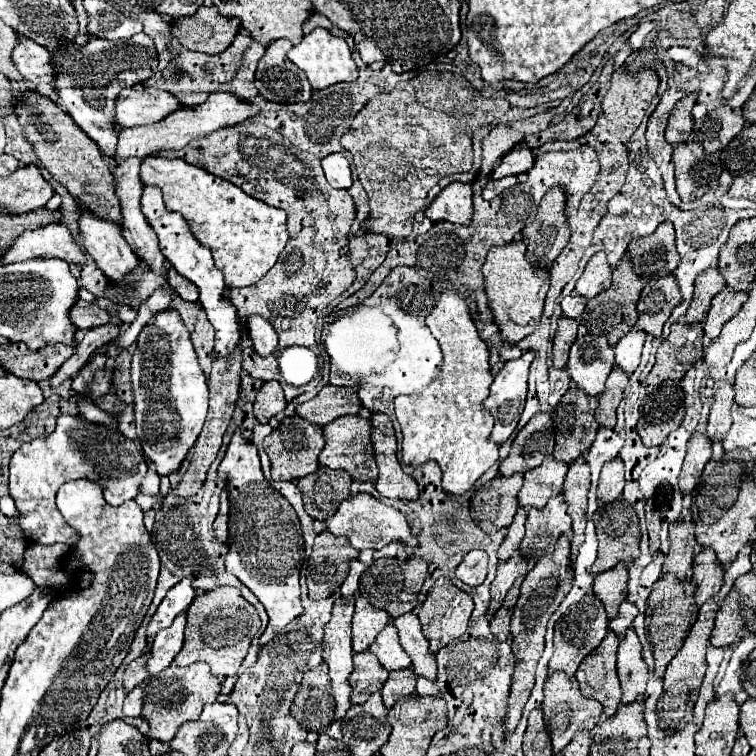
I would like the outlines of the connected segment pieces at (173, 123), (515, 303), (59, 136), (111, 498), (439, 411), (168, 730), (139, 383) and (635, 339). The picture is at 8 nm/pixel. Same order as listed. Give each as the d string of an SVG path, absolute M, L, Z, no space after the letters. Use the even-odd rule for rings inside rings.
M212 92L212 94L208 94L206 102L192 106L192 108L190 106L178 108L178 110L170 112L168 116L164 116L160 122L154 122L148 126L138 126L138 128L122 128L118 132L118 146L112 156L112 162L120 164L128 158L144 158L148 154L152 156L162 150L180 150L180 148L188 146L192 140L204 138L220 128L240 124L258 114L260 114L260 108L256 104L250 104L248 100L240 100L238 96L234 96L230 92Z
M514 242L498 248L490 248L486 262L482 266L484 292L488 296L488 308L494 316L494 324L500 330L500 338L506 344L516 344L528 334L532 334L540 322L544 310L544 298L550 286L548 272L534 270L526 260L524 242Z
M36 92L18 94L14 98L14 112L18 114L22 132L28 138L28 142L34 146L38 160L54 176L54 180L58 180L82 206L90 208L102 218L122 224L118 198L114 194L112 170L110 164L100 154L96 142L90 140L86 132L82 132L82 128L78 128L78 124L66 112L62 112L52 100L36 96Z
M60 416L56 430L50 436L22 444L10 460L10 496L14 498L16 508L20 512L20 516L14 518L14 522L20 524L24 536L32 542L38 542L38 544L62 542L62 544L70 546L70 544L74 544L74 540L78 540L78 536L74 536L74 532L70 532L70 526L60 516L60 512L56 508L56 500L54 500L56 492L62 484L66 484L70 480L78 480L78 478L98 480L104 486L106 502L112 506L120 506L122 502L136 498L144 476L146 476L146 462L144 462L144 456L140 454L138 446L132 440L122 436L118 430L112 430L112 428L106 428L100 424L92 424L84 416L76 416L76 418Z
M454 288L442 292L438 306L426 318L426 326L440 342L444 362L440 378L424 392L394 398L396 420L402 430L402 460L410 466L418 466L430 458L436 460L442 468L444 492L458 496L468 492L498 460L498 446L488 438L494 418L482 410L482 402L488 398L488 388L494 380L488 366L490 352L476 332L466 300Z
M196 662L186 668L170 664L162 674L148 678L148 682L144 684L144 692L146 696L142 706L142 718L148 722L148 738L158 742L170 742L184 722L198 720L204 704L216 700L220 684L210 674L210 666L206 662Z
M162 310L142 328L132 356L130 376L138 442L144 456L156 464L156 472L168 476L180 468L186 452L194 446L208 410L206 376L198 366L190 334L178 310Z
M632 328L632 330L614 346L616 366L618 366L622 372L632 374L632 372L638 368L644 338L646 338L644 332L638 332L638 330Z

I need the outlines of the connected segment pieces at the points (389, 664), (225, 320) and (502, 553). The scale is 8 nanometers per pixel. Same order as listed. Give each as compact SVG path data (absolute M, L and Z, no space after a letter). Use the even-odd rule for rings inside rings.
M386 624L386 628L376 636L376 640L368 648L386 670L402 670L410 668L410 656L404 652L404 648L398 642L398 632L392 624Z
M144 186L142 192L142 212L148 220L148 224L154 228L154 232L158 234L160 240L160 250L162 254L170 260L170 264L182 274L186 276L190 282L194 282L200 290L200 304L204 306L210 324L216 330L216 344L214 344L214 352L218 358L228 356L236 346L238 346L238 338L240 338L240 328L238 328L238 318L236 318L236 308L224 300L224 276L222 272L214 266L214 258L212 252L198 244L198 240L194 238L194 234L190 232L186 220L178 214L178 212L168 212L164 202L162 202L162 192L158 192L158 188L154 186Z
M518 508L516 516L514 516L514 522L508 526L508 534L498 548L498 560L500 562L506 562L518 550L518 546L524 538L524 522L526 522L526 510Z

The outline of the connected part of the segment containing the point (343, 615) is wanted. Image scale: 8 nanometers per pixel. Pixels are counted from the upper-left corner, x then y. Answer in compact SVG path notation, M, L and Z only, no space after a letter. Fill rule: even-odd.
M336 598L330 622L324 626L324 650L322 658L328 664L328 674L332 680L332 690L336 698L338 720L350 708L350 684L348 676L352 672L352 646L350 646L350 624L354 614L352 598Z

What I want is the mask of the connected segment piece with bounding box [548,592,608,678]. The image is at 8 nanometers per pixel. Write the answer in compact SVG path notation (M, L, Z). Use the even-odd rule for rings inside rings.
M586 592L586 598L572 604L554 626L554 656L548 662L548 670L560 670L568 678L574 678L580 662L592 650L598 648L598 644L604 640L606 634L608 634L608 616L606 616L600 600L592 592Z

